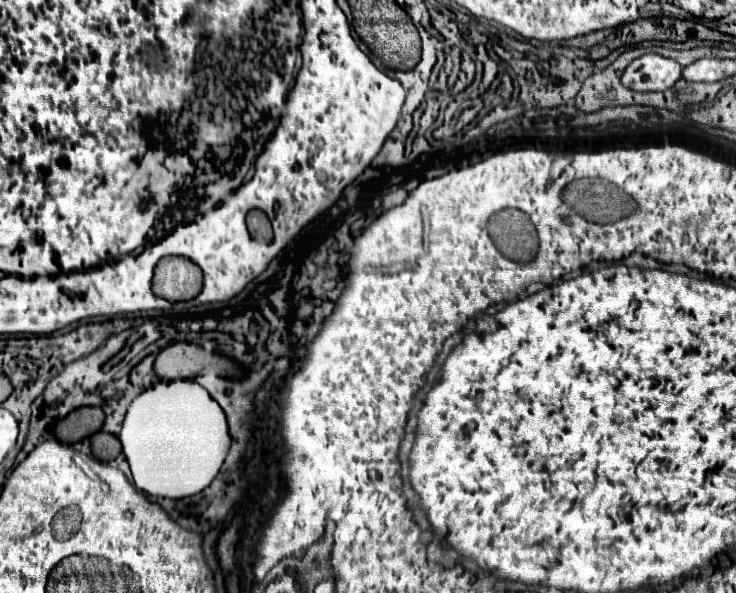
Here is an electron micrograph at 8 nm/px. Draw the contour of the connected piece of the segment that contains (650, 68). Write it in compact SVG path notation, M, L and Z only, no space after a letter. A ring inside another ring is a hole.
M643 55L627 65L621 83L631 91L665 91L681 79L681 65L663 55Z

